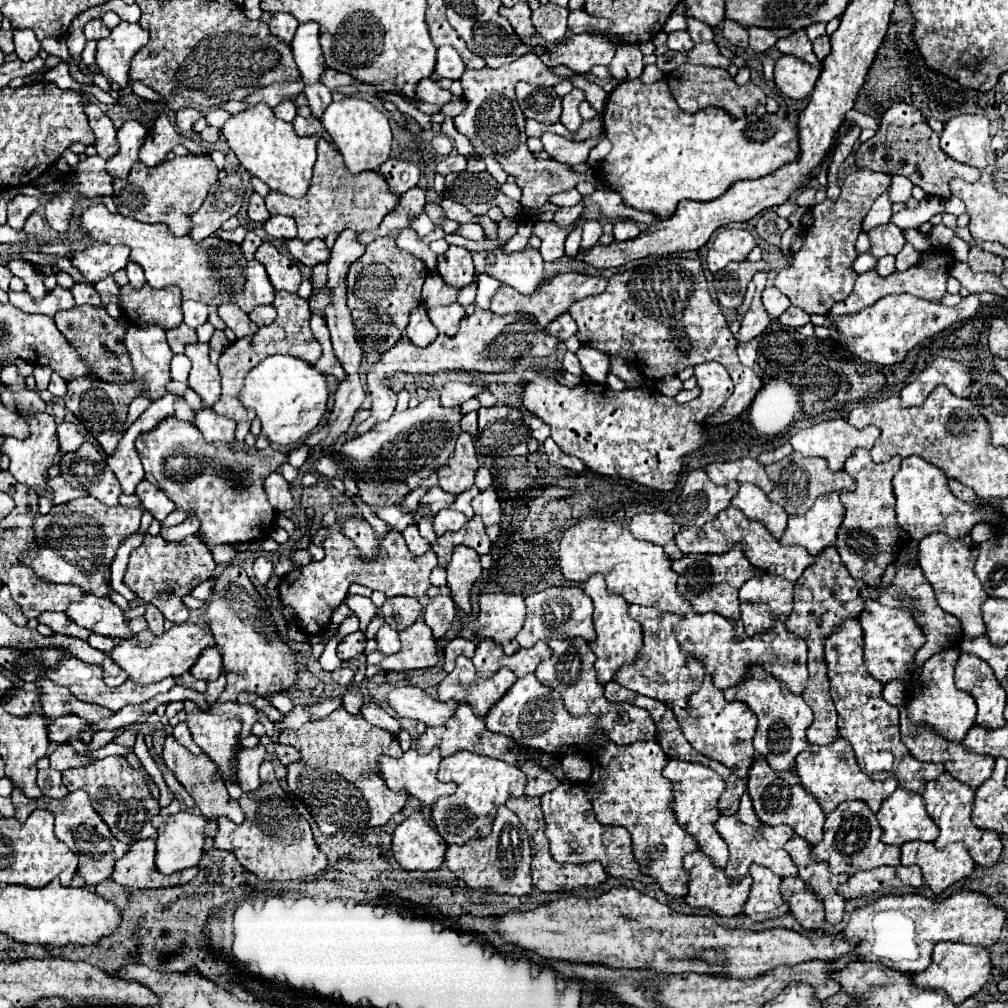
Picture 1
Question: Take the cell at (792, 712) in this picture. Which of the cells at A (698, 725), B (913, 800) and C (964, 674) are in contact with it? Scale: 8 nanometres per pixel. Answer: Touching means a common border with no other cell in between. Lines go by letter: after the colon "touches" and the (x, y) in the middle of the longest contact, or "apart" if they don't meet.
A: touches (751, 711)
B: apart
C: apart

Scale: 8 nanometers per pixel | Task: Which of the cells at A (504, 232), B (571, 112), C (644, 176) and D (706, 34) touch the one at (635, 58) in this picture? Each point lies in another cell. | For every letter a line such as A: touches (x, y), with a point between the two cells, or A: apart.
A: apart
B: apart
C: touches (629, 79)
D: apart

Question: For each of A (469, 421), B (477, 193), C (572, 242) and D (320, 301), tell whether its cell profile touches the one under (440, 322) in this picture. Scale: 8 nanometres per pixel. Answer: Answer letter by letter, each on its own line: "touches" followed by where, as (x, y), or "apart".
A: apart
B: apart
C: apart
D: apart

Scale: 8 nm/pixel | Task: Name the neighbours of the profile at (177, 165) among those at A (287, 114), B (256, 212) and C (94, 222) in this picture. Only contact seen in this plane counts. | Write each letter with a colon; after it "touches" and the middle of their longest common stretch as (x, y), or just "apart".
A: apart
B: apart
C: touches (153, 223)

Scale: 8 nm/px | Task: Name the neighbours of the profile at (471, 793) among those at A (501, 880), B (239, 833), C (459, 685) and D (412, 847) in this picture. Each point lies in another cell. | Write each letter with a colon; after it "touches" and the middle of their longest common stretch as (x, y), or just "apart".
A: touches (481, 836)
B: apart
C: apart
D: touches (439, 833)

